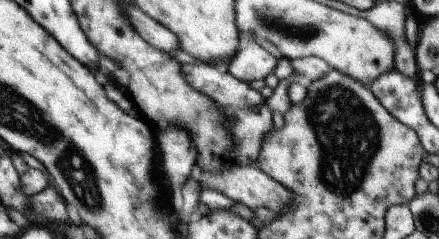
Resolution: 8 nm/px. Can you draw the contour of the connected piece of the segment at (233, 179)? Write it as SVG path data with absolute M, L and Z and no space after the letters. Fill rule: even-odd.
M241 167L225 172L205 172L199 184L205 188L213 188L217 192L223 192L225 196L245 202L251 208L265 206L271 210L279 210L285 206L291 198L291 192L283 188L279 182L269 180L267 174L263 174L259 168Z

